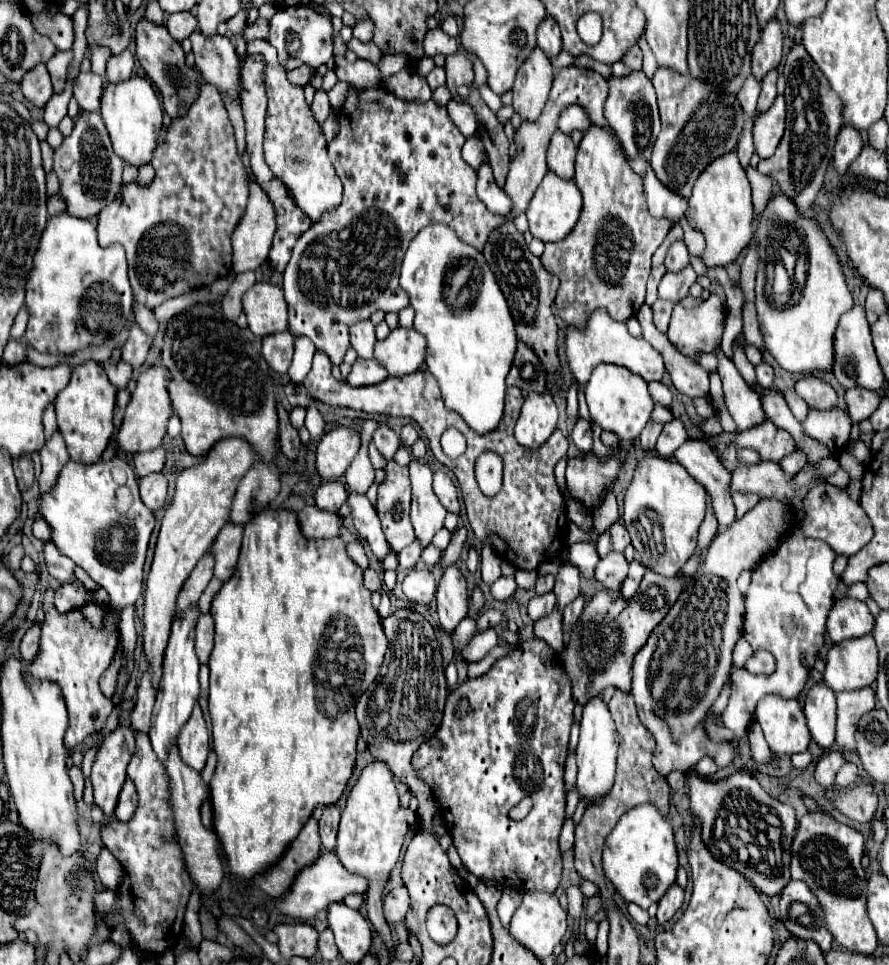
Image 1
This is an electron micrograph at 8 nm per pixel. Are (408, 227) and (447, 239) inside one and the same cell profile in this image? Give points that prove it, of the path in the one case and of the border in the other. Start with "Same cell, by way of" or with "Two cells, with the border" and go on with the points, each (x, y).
Two cells, with the border (410, 243), (410, 241), (419, 233)

